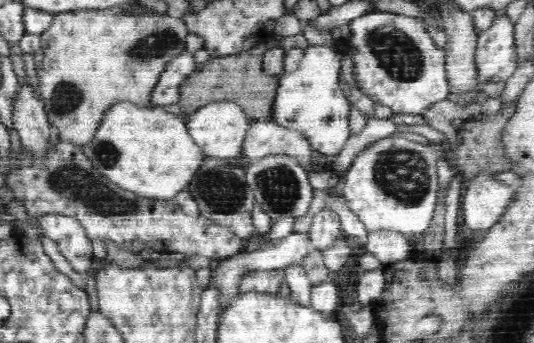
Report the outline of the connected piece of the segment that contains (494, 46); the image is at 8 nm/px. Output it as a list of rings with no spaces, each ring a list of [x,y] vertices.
[[[495,17],[492,25],[478,35],[475,65],[479,80],[506,81],[517,68],[516,40],[512,17]]]

